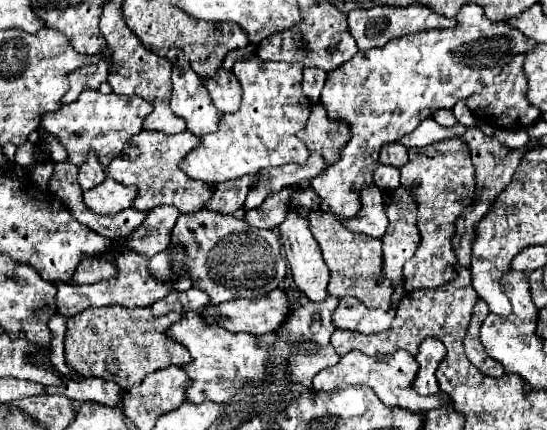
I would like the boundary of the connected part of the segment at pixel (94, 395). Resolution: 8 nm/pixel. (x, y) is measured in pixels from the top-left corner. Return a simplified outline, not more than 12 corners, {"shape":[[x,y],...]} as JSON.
{"shape":[[96,377],[46,386],[45,393],[115,407],[121,389]]}

